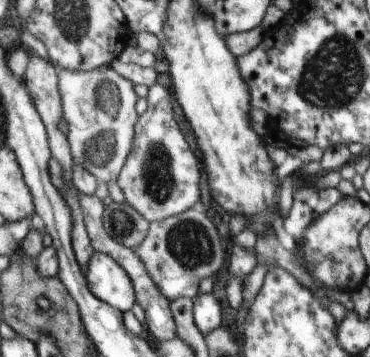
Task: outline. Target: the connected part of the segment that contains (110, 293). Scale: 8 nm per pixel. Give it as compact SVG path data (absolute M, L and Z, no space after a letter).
M95 252L85 273L91 293L118 309L128 312L136 303L136 293L128 273L110 255Z

